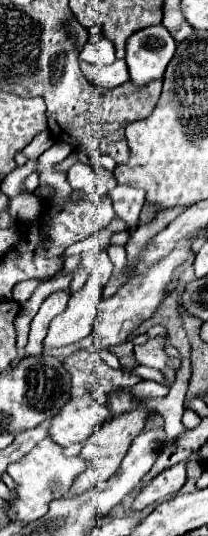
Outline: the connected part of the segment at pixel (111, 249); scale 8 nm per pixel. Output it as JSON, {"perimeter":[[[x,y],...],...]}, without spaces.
{"perimeter":[[[110,245],[108,247],[108,256],[117,270],[125,266],[127,253],[124,246]]]}

